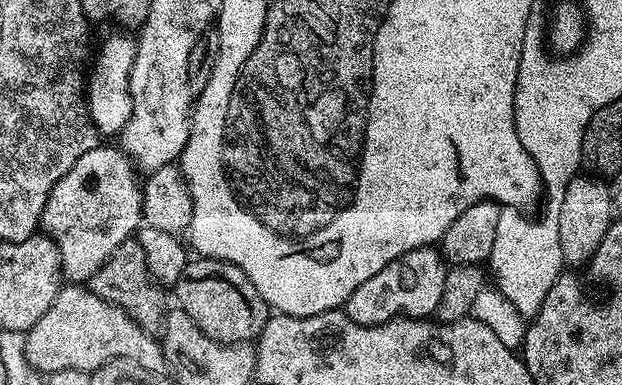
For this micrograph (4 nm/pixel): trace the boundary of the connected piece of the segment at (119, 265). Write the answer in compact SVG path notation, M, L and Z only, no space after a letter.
M136 237L123 240L123 244L119 244L117 251L105 261L99 272L89 278L87 286L103 300L126 310L148 334L160 335L167 313L166 291L151 276L147 268L147 256L143 256L143 244L139 244Z

